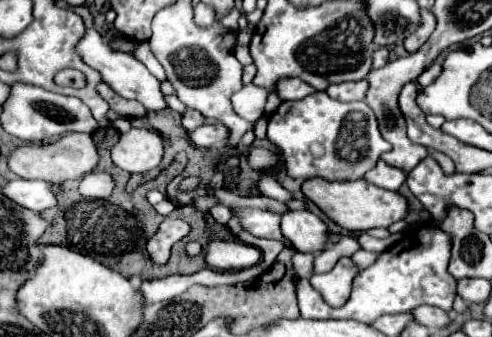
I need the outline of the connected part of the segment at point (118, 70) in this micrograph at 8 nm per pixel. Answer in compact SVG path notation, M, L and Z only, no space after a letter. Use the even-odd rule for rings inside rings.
M86 29L82 41L76 45L76 51L86 61L86 65L96 69L102 75L102 81L106 85L110 85L110 89L114 89L114 93L118 93L120 97L140 101L148 111L160 111L166 107L164 95L160 93L160 81L132 55L122 53L122 51L114 51L96 29Z

